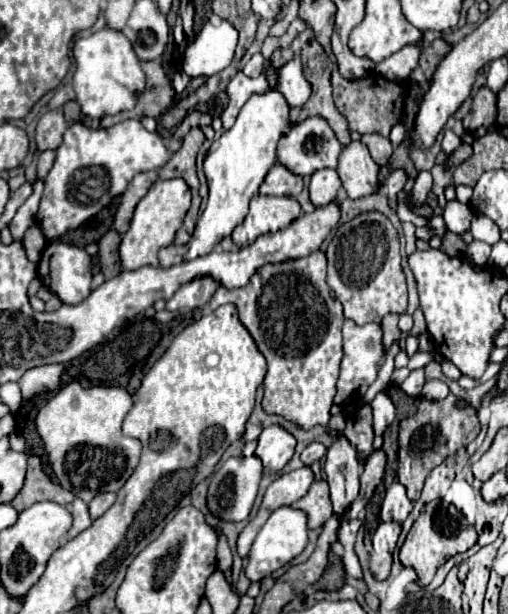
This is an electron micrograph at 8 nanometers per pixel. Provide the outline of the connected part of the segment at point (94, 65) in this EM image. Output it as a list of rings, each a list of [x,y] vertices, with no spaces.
[[[108,27],[92,33],[86,39],[76,39],[74,47],[74,91],[82,113],[90,119],[102,119],[104,115],[116,115],[120,111],[130,111],[136,105],[136,93],[144,91],[146,75],[136,59],[132,43],[120,33]]]

